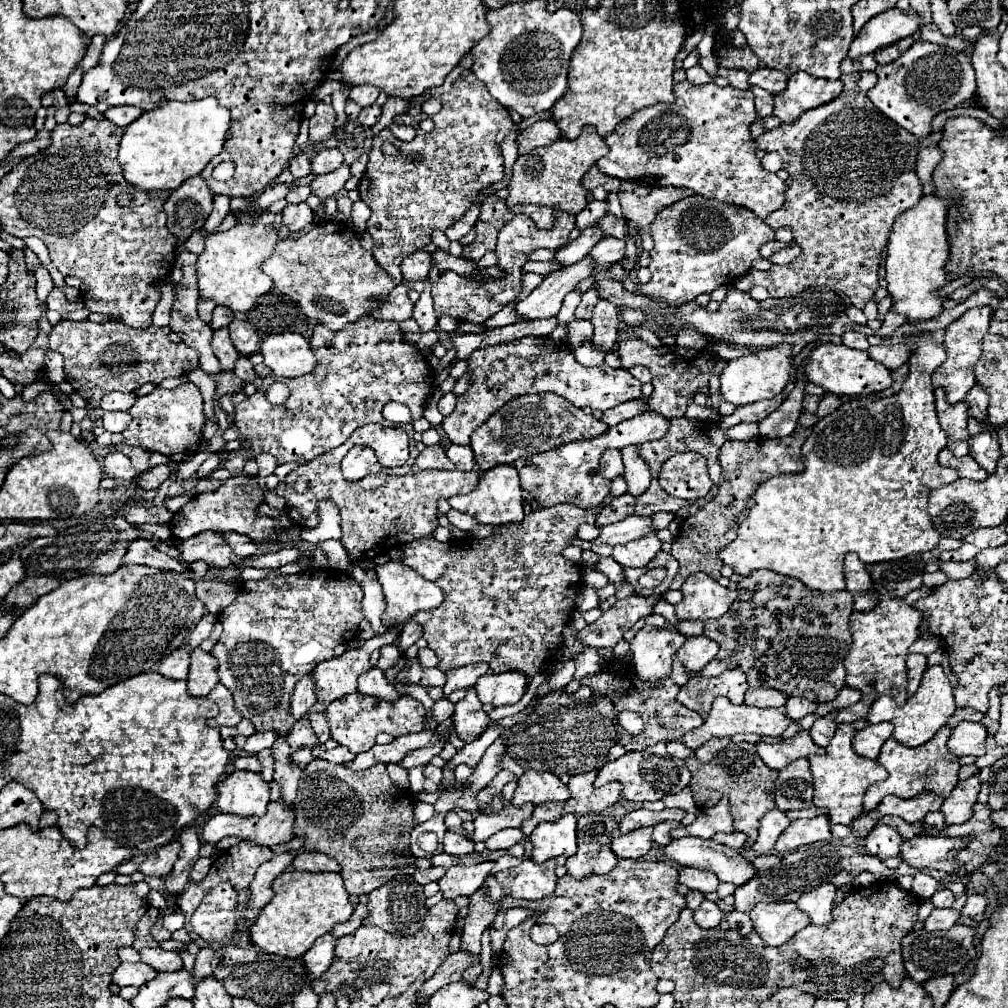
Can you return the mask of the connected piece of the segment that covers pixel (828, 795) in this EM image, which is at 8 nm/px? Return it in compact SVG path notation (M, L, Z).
M839 724L835 736L827 746L827 754L809 758L811 772L813 772L813 786L815 786L813 804L817 808L829 810L831 824L849 826L863 812L863 794L867 792L867 788L887 778L887 770L879 766L877 760L867 760L853 752L853 744L851 744L853 736L855 736L855 730L851 724Z

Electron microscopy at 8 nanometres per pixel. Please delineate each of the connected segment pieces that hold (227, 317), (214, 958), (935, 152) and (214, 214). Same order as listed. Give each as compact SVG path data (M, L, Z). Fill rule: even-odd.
M217 306L215 312L213 312L213 320L211 320L209 326L211 326L211 330L219 330L219 328L227 326L231 320L233 320L233 312L227 310L225 306Z
M201 948L201 952L197 954L195 970L193 970L193 974L195 974L195 984L197 984L199 980L211 976L213 970L215 970L215 966L219 964L219 960L221 960L221 956L219 956L213 948Z
M939 146L919 148L919 156L917 156L917 176L921 178L923 184L927 184L931 180L931 174L933 174L933 170L939 164L941 158L943 158L943 150Z
M213 194L213 210L211 210L211 216L207 218L203 230L215 232L215 228L223 222L227 212L229 212L229 200L225 198L225 194Z

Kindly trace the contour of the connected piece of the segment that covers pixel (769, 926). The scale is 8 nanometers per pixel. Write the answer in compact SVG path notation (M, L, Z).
M759 902L751 910L751 920L767 946L781 946L801 928L811 924L795 902Z

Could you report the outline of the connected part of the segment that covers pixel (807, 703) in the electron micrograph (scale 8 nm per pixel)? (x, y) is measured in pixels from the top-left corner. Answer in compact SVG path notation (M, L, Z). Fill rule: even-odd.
M789 698L787 704L785 704L785 708L787 708L787 718L799 720L799 718L803 718L807 714L813 714L815 708L817 708L817 704L811 702L811 700L807 700L807 698Z

